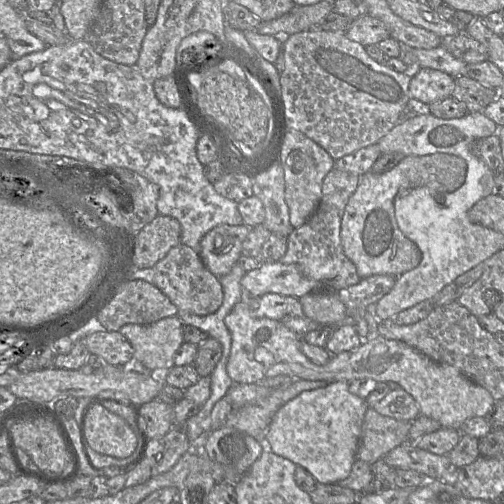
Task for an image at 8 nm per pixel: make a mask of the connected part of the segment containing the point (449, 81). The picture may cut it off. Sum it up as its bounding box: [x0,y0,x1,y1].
[409,68,455,105]

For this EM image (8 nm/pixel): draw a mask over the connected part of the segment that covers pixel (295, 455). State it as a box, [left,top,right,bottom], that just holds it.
[266,381,369,484]

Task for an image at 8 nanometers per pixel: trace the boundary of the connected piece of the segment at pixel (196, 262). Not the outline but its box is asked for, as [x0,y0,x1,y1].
[153,243,223,316]

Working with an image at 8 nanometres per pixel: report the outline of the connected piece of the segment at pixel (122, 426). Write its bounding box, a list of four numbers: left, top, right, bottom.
[84,404,137,458]

